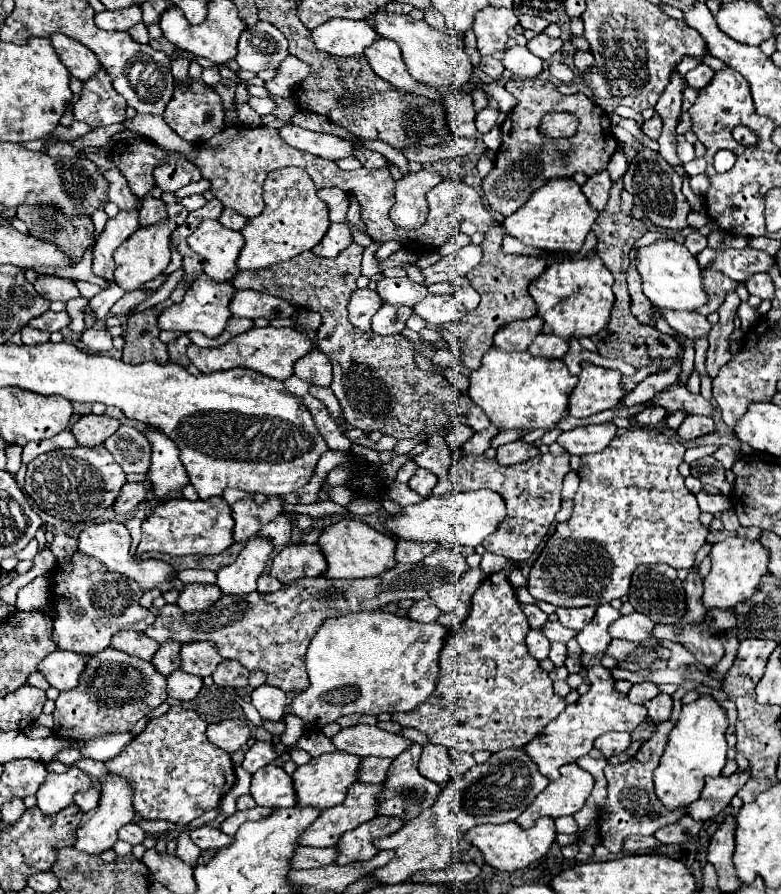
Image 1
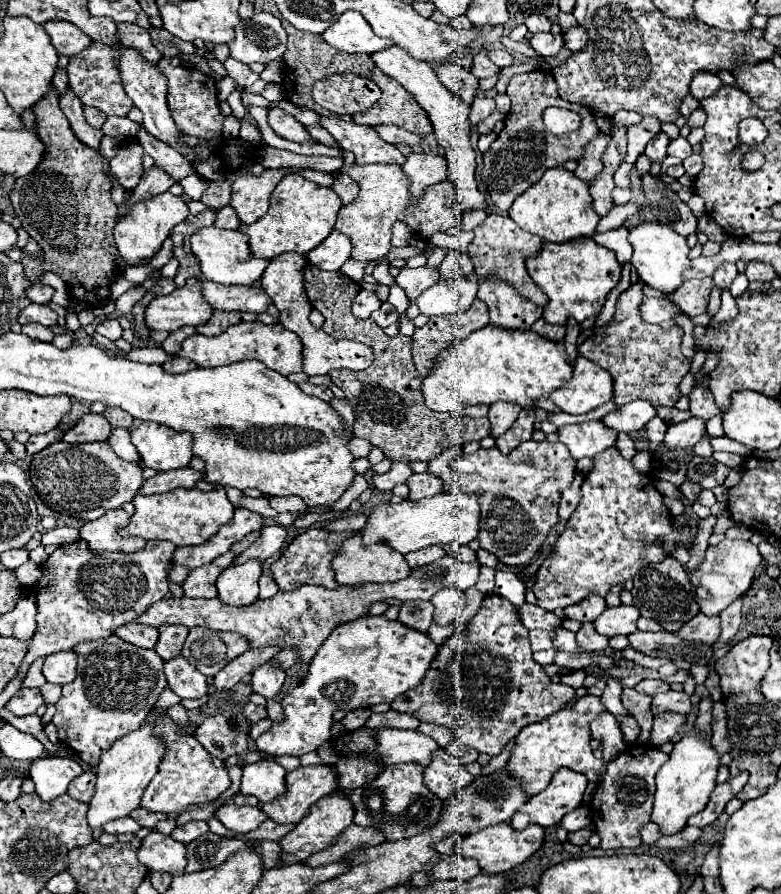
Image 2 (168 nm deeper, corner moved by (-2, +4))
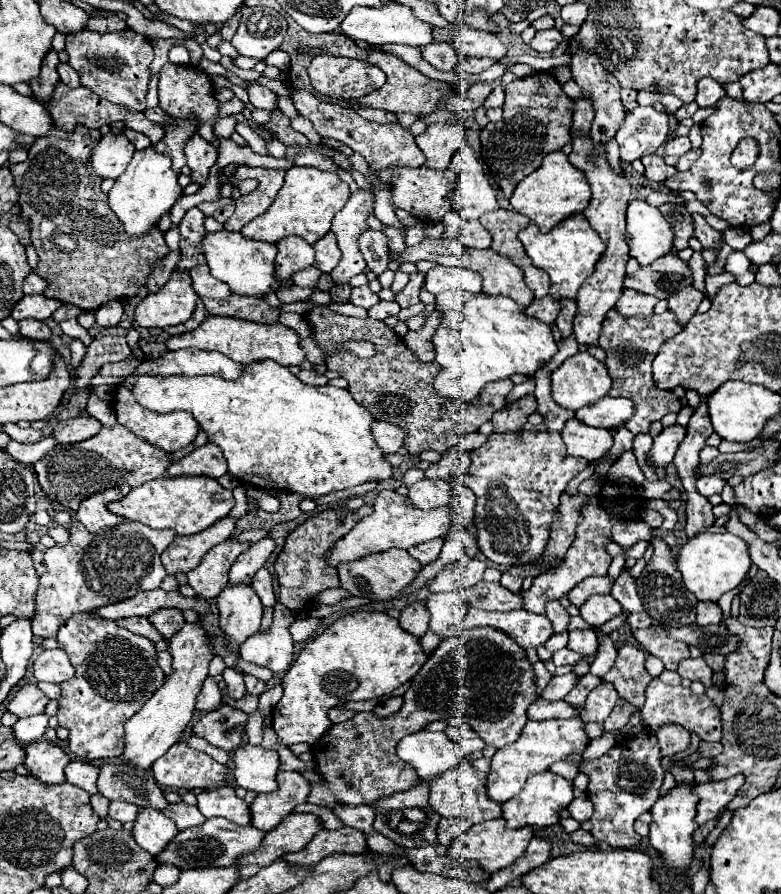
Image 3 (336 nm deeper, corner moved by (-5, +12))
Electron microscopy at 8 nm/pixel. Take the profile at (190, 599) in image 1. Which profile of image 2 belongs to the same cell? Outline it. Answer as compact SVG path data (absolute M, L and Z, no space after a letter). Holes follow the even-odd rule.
M213 564L199 566L189 572L185 582L181 584L185 598L215 598L219 592L215 588L215 580L221 574L221 568Z

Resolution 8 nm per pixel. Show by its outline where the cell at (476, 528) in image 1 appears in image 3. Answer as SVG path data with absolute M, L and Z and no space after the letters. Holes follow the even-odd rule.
M382 490L374 502L374 512L362 518L344 538L340 538L328 550L326 564L336 568L342 562L360 560L374 552L386 552L390 548L408 550L410 546L416 546L420 542L428 542L428 540L444 536L450 530L450 526L452 526L452 508L434 508L424 512L414 508L408 496L400 496L398 492L392 492L392 490Z

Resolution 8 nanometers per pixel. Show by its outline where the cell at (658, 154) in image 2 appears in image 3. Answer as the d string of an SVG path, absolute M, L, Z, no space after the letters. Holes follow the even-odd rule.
M656 154L642 158L642 164L644 164L644 168L646 168L644 176L646 176L646 180L650 180L650 182L664 182L670 174L676 174L676 168L664 164L664 160L662 160L660 156L656 156Z

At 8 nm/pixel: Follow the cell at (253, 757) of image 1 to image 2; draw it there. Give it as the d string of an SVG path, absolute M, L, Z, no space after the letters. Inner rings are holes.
M369 614L369 616L363 616L363 618L337 626L329 634L329 638L319 646L317 654L313 656L307 678L297 688L289 690L289 694L285 694L285 698L281 702L283 710L285 710L285 722L273 724L269 732L261 734L255 740L257 752L267 752L275 758L277 756L301 756L305 752L313 752L315 748L319 748L321 744L325 744L329 740L327 734L331 732L331 718L337 710L371 708L379 702L391 704L397 696L405 694L411 688L417 688L423 682L437 650L439 650L439 644L435 644L427 632L407 628L399 620L387 620L385 616Z

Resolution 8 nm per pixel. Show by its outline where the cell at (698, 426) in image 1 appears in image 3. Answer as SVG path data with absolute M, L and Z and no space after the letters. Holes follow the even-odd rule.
M674 424L674 426L668 426L664 428L656 438L654 438L654 444L652 448L648 450L646 454L646 460L658 468L664 468L672 462L672 456L676 452L676 448L680 446L680 440L684 438L684 432L686 428Z

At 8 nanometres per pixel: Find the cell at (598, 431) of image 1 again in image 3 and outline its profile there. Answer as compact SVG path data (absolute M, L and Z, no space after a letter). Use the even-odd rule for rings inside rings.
M572 418L566 422L562 430L562 440L570 452L570 456L586 458L588 462L602 458L612 446L612 434L604 428L592 428L588 424L580 424L580 420Z

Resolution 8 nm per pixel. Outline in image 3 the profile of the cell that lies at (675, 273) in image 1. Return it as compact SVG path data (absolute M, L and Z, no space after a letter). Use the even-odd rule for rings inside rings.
M634 198L626 210L626 244L630 246L630 256L638 260L640 266L652 264L652 260L664 256L672 248L672 228L658 208L650 206L644 198Z

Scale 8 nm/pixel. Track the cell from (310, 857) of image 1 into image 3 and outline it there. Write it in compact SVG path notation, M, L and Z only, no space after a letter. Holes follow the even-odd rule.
M208 818L204 820L204 824L180 830L172 842L168 842L168 846L160 852L160 856L156 856L156 860L160 864L172 864L180 870L192 870L192 868L222 868L222 866L230 866L234 864L234 860L240 854L252 852L260 846L264 834L252 826L238 826L232 824L230 820L222 820L222 818Z

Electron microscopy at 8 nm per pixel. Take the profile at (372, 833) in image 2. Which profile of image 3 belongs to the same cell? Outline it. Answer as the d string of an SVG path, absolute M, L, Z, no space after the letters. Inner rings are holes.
M344 826L340 830L318 830L316 836L306 844L304 850L286 854L282 860L286 860L290 866L314 866L322 858L342 852L342 854L362 854L366 850L366 836L360 830L354 830L350 826Z

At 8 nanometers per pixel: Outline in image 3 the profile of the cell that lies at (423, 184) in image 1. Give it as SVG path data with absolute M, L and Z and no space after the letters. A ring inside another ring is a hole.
M436 122L416 136L416 144L424 152L428 168L446 170L454 152L466 144L466 132L456 122Z

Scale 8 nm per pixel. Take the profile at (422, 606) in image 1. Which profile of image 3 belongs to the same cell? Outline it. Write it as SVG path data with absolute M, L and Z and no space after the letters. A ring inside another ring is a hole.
M412 604L412 606L406 606L402 612L400 612L400 618L398 618L398 624L402 630L406 630L408 634L412 636L424 636L424 632L428 630L428 610L424 604Z

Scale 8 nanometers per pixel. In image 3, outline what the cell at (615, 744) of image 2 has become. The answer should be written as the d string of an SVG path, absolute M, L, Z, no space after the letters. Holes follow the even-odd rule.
M600 684L588 694L580 710L580 718L584 722L604 722L612 712L616 700L618 700L618 692L612 688L612 684Z

